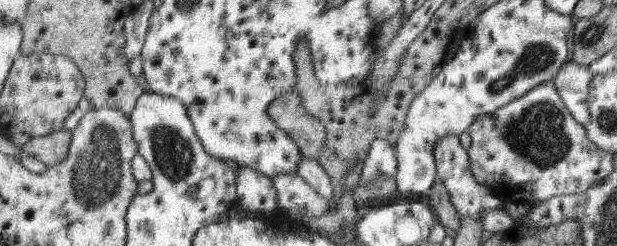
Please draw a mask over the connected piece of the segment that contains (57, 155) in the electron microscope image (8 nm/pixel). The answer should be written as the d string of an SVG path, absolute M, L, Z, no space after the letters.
M62 128L52 132L50 135L38 136L34 135L25 145L21 146L21 150L34 157L37 161L48 166L56 166L66 160L68 156L72 132L69 129Z

